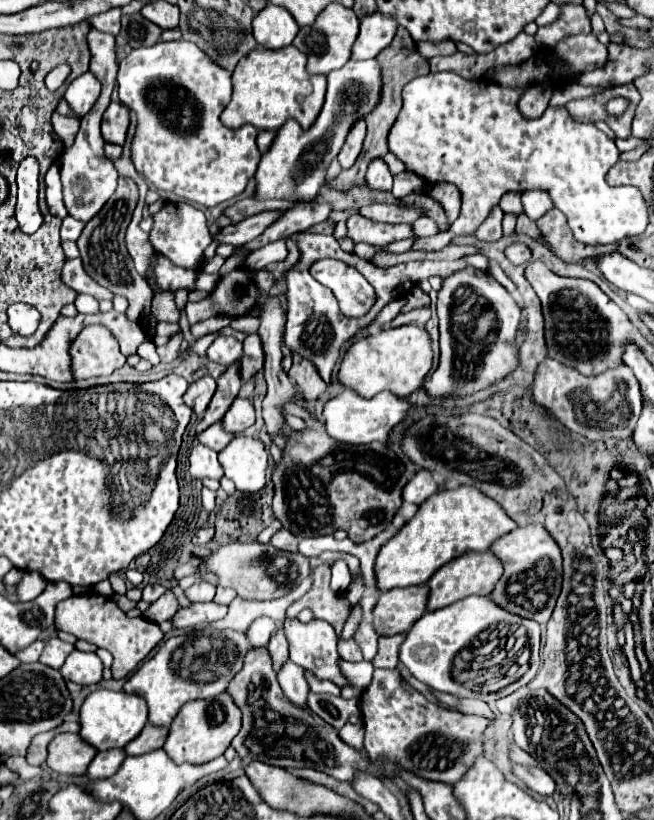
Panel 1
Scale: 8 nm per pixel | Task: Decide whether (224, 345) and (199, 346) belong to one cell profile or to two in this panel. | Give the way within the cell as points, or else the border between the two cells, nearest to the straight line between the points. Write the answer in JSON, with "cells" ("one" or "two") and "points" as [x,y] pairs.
{"cells":"two","points":[[206,355],[209,346],[211,346],[211,344],[220,336]]}

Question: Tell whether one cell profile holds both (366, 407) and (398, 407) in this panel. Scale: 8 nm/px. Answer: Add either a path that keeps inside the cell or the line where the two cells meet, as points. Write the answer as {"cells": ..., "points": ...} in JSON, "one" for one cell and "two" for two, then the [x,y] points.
{"cells":"one","points":[[382,405]]}

